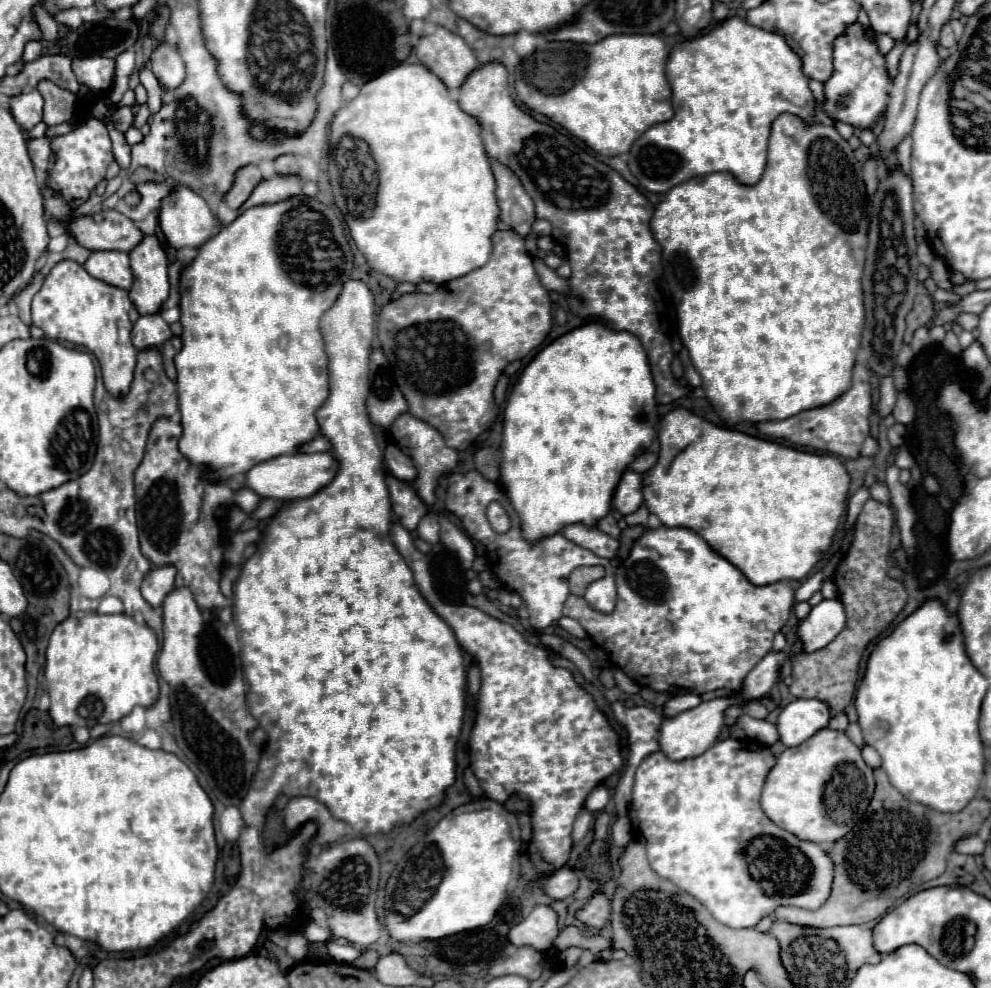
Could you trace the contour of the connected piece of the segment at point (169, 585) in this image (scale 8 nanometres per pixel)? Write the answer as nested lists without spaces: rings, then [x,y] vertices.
[[[173,565],[153,567],[141,583],[141,593],[147,599],[147,603],[151,603],[153,607],[159,607],[163,603],[163,597],[173,589],[173,579],[175,579]]]

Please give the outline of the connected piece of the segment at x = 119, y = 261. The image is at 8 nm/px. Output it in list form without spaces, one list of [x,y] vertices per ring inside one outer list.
[[[93,251],[83,267],[91,277],[121,289],[129,289],[133,283],[129,255],[125,251]]]

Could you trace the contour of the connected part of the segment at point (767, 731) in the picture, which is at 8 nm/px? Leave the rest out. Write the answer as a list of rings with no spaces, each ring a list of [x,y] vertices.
[[[741,715],[737,719],[737,725],[745,731],[745,735],[757,743],[763,743],[763,745],[773,745],[779,741],[779,733],[777,733],[777,727],[765,719],[753,719],[749,715]]]

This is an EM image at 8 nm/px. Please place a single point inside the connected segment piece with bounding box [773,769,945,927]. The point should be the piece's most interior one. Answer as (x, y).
(883, 858)

